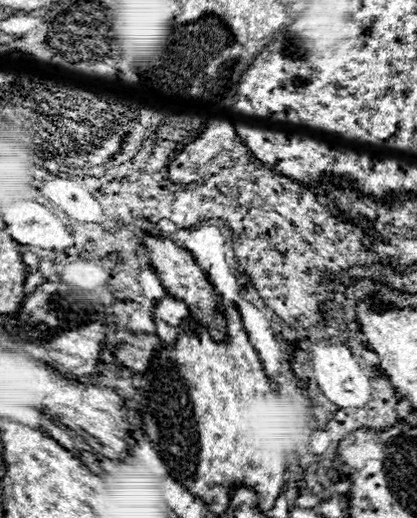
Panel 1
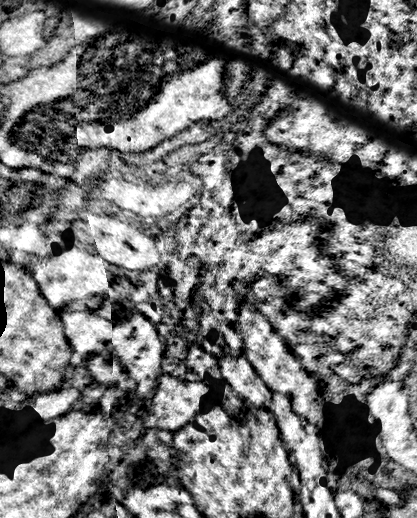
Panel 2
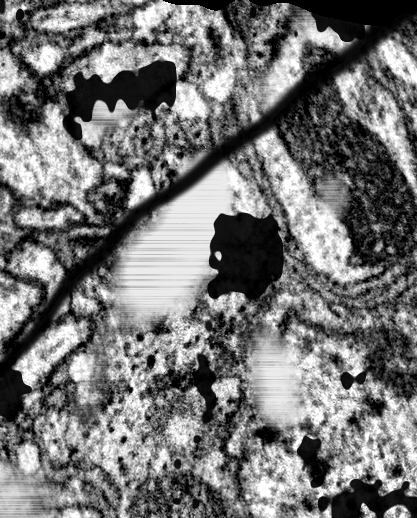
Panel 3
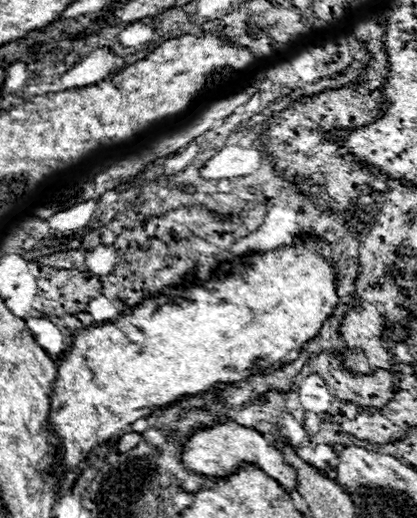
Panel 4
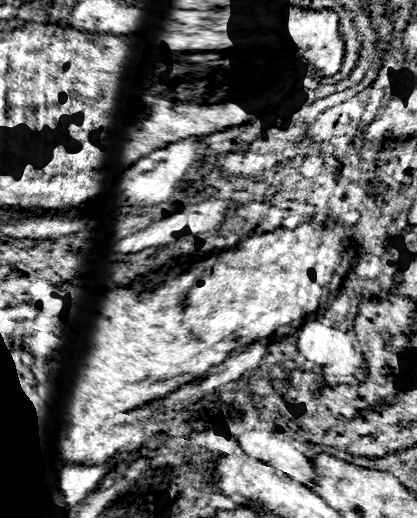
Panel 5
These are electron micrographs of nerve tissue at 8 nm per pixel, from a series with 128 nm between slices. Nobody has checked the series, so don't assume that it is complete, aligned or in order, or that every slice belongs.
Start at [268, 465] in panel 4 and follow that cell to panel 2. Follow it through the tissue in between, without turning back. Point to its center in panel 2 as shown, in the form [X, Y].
[174, 403]

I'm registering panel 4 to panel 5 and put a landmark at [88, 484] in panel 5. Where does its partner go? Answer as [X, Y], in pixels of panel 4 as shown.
[87, 452]

